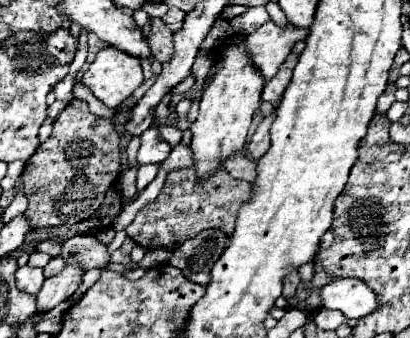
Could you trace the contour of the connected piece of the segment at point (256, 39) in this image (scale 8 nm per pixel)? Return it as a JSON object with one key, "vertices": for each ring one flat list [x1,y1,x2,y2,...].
{"vertices":[[265,22,253,34,241,36,241,44,251,54,251,62,257,72,261,72,265,82,269,82,285,58,291,54,293,44,305,38,305,32,309,30,293,28,291,24,287,28,279,28,273,22]]}

